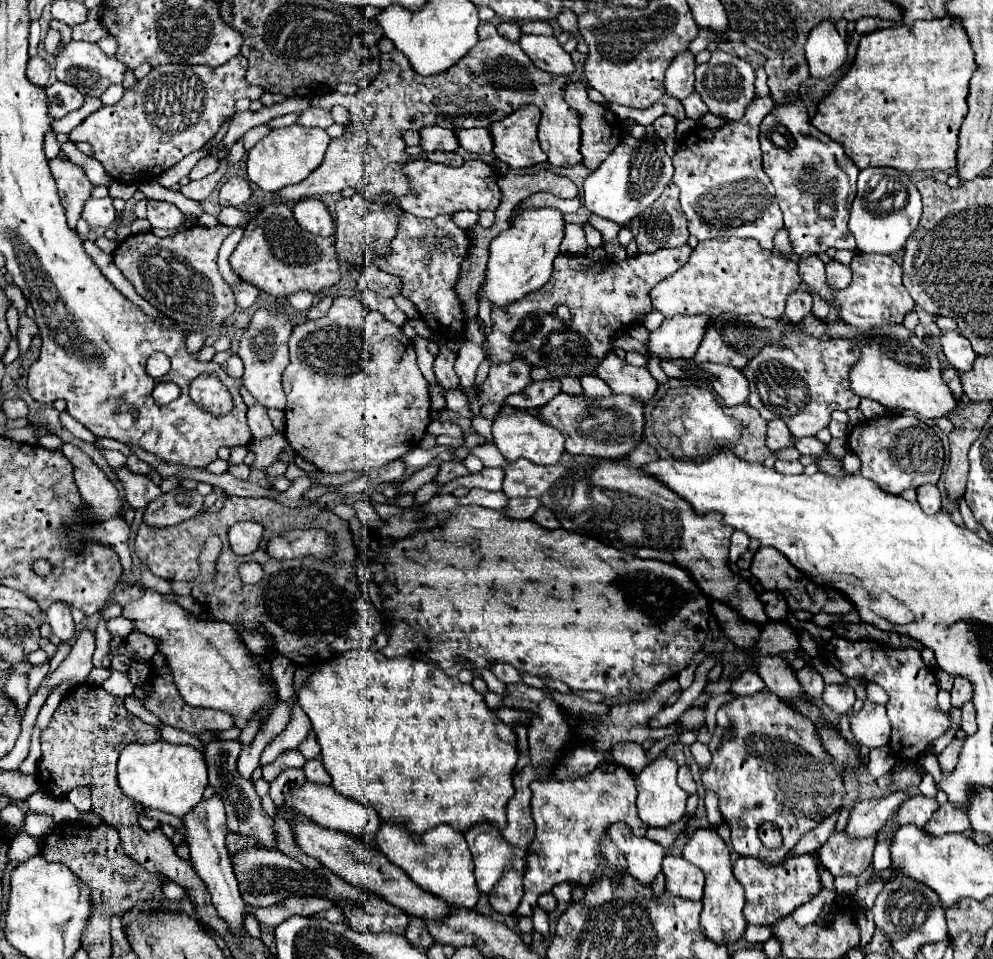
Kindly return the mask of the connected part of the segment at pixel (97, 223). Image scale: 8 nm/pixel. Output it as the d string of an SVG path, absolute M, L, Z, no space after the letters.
M91 198L85 208L83 208L83 218L87 220L87 224L91 228L107 228L113 224L113 220L117 218L115 208L111 204L111 198Z

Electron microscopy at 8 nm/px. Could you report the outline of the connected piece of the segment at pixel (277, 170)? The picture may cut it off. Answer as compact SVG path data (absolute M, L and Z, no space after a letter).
M299 124L287 128L273 128L265 138L261 138L249 152L247 152L247 176L259 188L267 192L277 192L285 186L297 184L309 176L325 156L329 148L329 134L321 128L305 128Z

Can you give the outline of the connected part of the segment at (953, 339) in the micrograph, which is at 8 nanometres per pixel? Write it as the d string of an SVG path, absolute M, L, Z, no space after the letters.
M941 330L939 342L941 342L947 362L957 372L965 372L965 368L973 366L973 360L977 358L977 354L973 352L969 340L965 336L961 336L957 330Z

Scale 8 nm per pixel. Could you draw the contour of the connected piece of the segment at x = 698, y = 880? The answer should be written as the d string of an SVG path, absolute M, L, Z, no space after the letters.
M677 856L663 858L663 872L667 876L667 890L685 900L701 900L705 876L703 872Z

